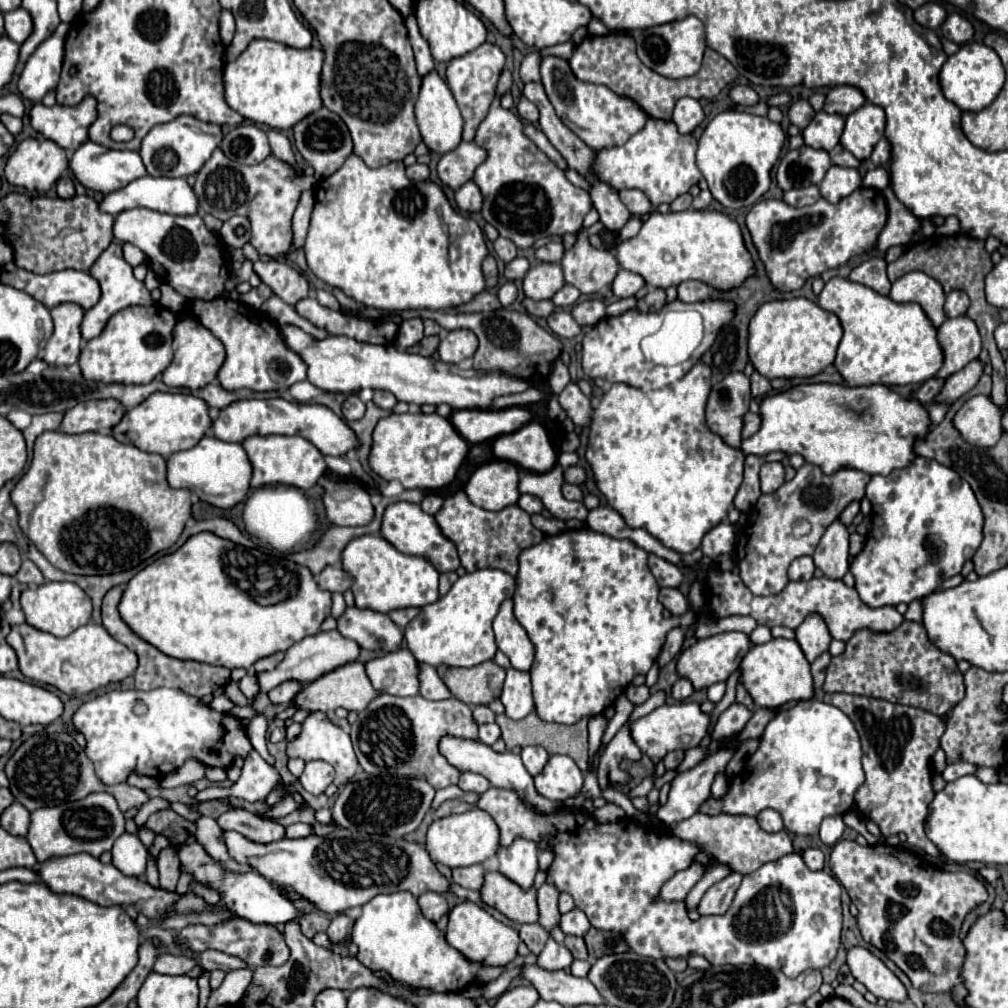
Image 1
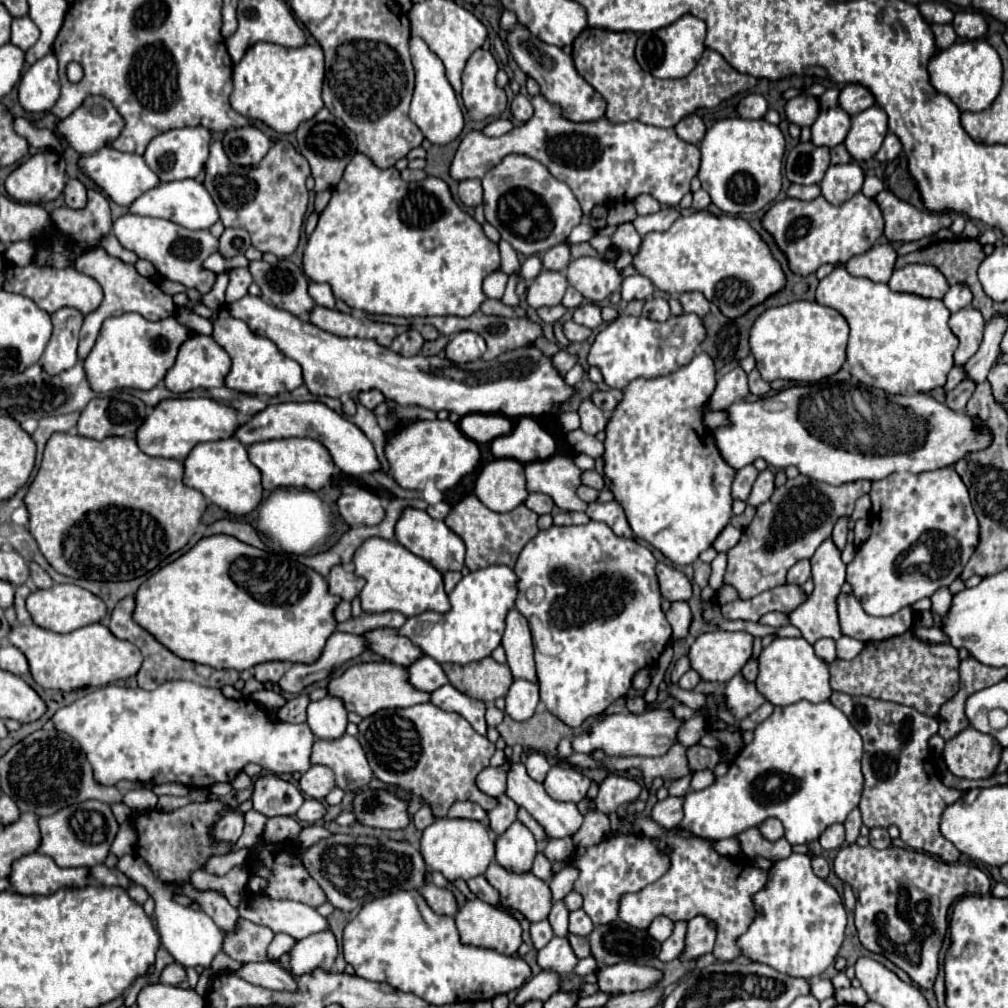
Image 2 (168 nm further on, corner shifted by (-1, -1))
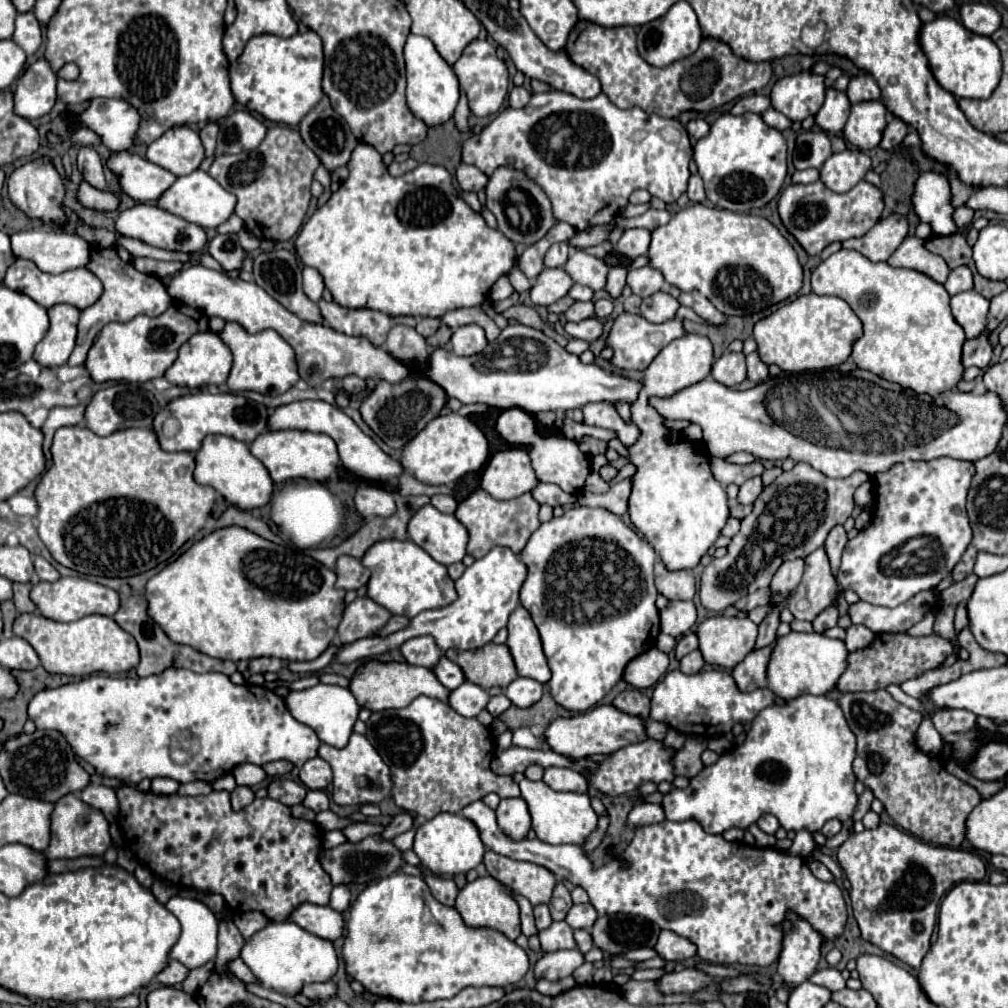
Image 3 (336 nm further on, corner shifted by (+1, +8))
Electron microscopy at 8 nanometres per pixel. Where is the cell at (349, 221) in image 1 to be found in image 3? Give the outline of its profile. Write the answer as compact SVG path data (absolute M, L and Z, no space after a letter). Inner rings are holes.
M367 143L355 147L347 167L349 177L339 191L311 215L295 239L299 259L321 273L337 305L375 309L393 317L421 315L439 319L447 311L481 305L489 297L491 285L515 265L513 241L505 239L499 229L489 229L485 219L459 197L445 167L421 163L401 177L391 177L379 151Z

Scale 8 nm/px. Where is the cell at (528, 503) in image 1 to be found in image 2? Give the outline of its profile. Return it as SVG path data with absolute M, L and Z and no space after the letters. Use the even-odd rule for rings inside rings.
M529 494L525 500L525 506L535 514L549 514L555 504L547 494Z

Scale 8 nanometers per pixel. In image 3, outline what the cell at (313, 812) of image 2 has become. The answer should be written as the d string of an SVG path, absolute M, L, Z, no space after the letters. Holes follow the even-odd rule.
M309 791L303 805L313 809L315 813L319 813L319 811L325 811L329 807L329 797L323 791Z

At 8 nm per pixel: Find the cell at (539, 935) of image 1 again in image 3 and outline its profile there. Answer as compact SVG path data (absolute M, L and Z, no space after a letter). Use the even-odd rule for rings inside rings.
M535 905L535 921L537 921L539 931L547 929L547 927L553 923L553 919L551 919L551 915L549 915L549 907L547 907L547 905Z

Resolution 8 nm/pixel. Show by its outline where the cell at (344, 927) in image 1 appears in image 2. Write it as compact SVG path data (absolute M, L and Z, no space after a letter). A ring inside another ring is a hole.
M331 930L311 934L303 940L299 940L291 950L291 972L293 974L305 974L313 968L321 966L325 970L331 970L335 956L337 956L337 940Z

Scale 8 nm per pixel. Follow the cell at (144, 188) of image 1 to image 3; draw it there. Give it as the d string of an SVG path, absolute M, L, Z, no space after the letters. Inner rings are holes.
M197 169L185 177L179 177L157 201L161 209L183 217L189 223L195 223L203 229L217 229L221 223L225 223L233 215L233 207L237 203L237 197L229 191L225 191L209 173Z

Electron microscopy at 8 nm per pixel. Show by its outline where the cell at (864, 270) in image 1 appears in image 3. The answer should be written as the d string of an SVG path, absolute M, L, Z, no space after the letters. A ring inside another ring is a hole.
M891 213L889 217L879 219L865 235L843 241L843 247L857 249L871 261L887 261L889 255L907 237L907 229L909 229L907 219L899 213Z

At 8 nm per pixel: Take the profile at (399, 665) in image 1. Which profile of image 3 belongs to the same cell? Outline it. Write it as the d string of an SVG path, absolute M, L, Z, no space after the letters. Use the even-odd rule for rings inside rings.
M441 657L441 661L437 663L437 667L433 669L437 679L447 687L447 689L457 689L461 683L465 683L465 673L461 671L461 667L445 657Z

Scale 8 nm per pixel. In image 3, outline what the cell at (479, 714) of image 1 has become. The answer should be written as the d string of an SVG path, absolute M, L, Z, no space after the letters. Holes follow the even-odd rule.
M501 693L501 695L495 695L491 697L489 705L487 705L487 711L493 715L493 717L499 717L503 711L507 711L511 707L511 701Z

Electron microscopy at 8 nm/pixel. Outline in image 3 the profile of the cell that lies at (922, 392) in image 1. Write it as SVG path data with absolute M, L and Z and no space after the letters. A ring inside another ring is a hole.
M983 331L979 337L965 341L963 365L965 367L977 365L979 369L985 369L991 363L991 355L993 355L993 347L989 341L989 331Z

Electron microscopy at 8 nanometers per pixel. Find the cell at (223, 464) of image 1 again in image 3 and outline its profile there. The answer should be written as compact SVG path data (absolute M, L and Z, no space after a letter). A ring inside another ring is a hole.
M207 435L203 439L201 449L197 451L197 467L195 467L195 481L201 485L209 485L217 489L231 505L251 511L263 507L273 493L273 479L265 465L251 455L249 445L225 435Z

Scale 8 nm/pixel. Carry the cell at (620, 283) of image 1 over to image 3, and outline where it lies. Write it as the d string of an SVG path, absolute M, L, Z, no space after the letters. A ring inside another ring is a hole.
M647 265L647 267L641 267L641 269L629 269L627 285L633 289L635 295L649 297L665 285L665 277L663 277L661 271Z

